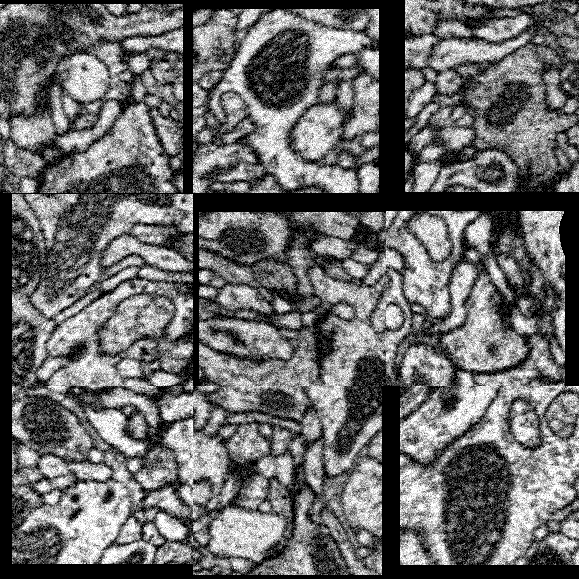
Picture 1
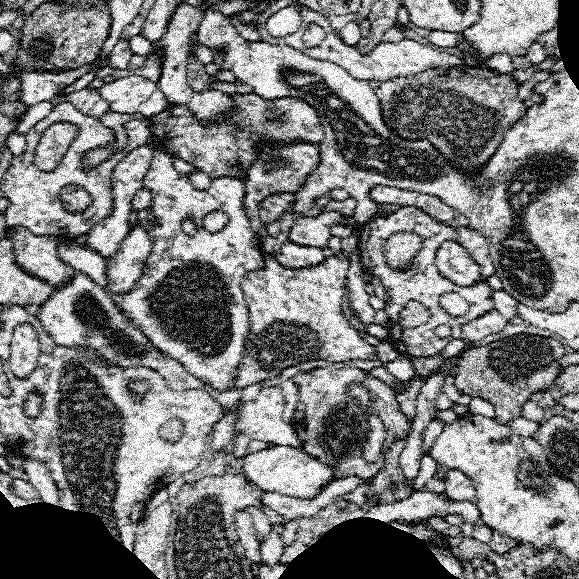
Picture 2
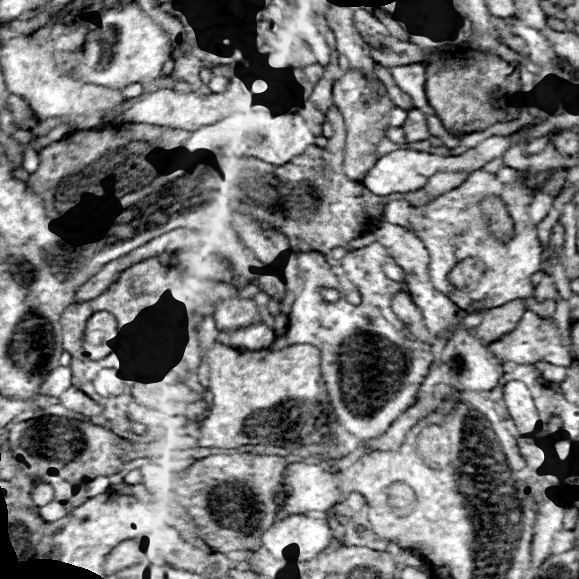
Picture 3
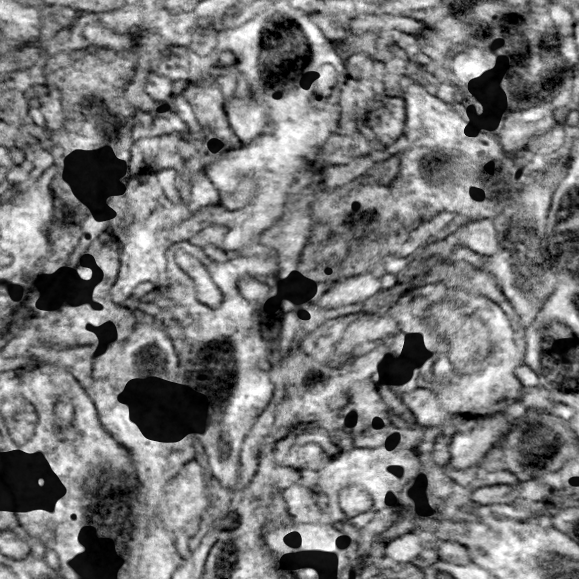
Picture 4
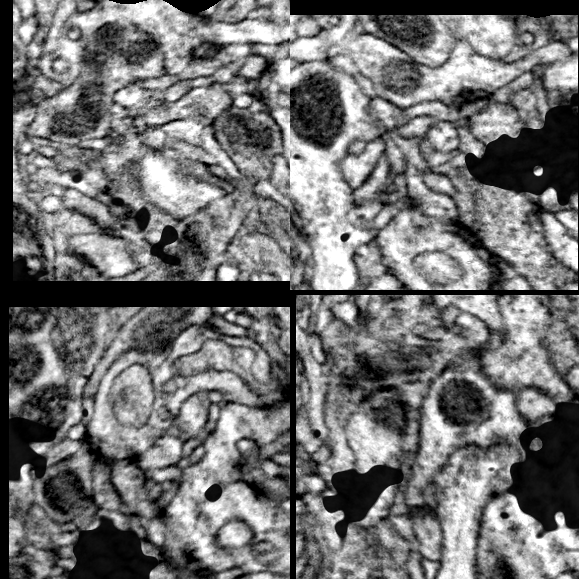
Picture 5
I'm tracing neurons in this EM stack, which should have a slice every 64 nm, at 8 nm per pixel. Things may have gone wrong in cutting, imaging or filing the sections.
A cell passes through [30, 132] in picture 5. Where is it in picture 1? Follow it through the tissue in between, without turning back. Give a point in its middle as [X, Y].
[33, 33]

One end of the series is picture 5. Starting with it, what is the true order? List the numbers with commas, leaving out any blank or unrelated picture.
5, 4, 1, 2, 3

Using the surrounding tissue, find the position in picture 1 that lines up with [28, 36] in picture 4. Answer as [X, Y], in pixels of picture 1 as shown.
[577, 33]

